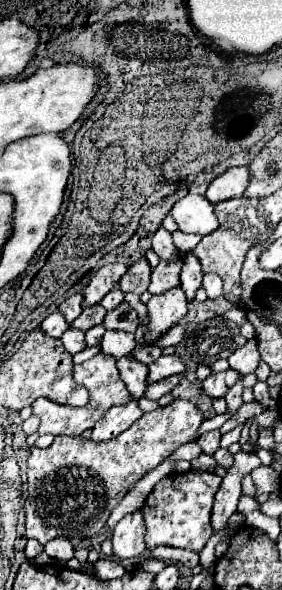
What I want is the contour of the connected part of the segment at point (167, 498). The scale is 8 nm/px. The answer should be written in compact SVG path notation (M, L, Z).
M202 471L172 473L158 481L142 507L148 549L152 549L154 545L170 545L190 551L202 551L206 541L212 537L212 499L220 487L220 481L222 479L218 475Z

